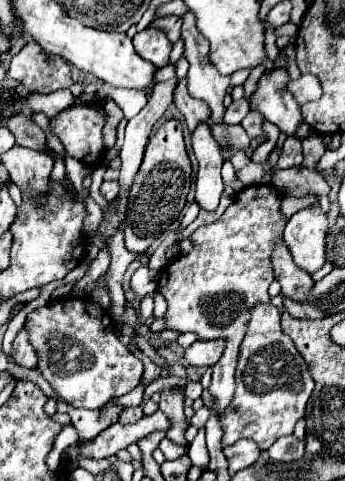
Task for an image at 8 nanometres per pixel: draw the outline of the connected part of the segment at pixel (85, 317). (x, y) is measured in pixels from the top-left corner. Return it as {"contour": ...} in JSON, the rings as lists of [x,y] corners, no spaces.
{"contour":[[[63,298],[27,314],[29,342],[39,356],[39,370],[55,394],[75,408],[101,408],[141,382],[143,364],[119,342],[107,310],[93,298]]]}

